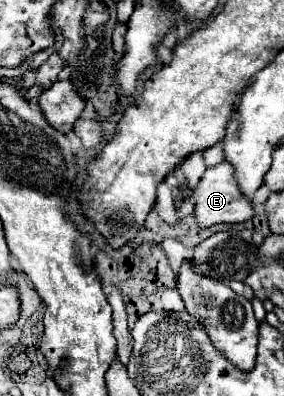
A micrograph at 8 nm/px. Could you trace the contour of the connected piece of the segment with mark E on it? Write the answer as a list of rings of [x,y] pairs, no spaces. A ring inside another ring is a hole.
[[[222,161],[220,165],[206,169],[200,183],[192,191],[194,193],[192,195],[194,205],[196,205],[194,207],[194,217],[196,217],[196,223],[198,223],[200,229],[206,229],[206,227],[212,227],[212,225],[218,225],[218,223],[242,223],[242,221],[248,221],[254,215],[252,203],[240,193],[232,171],[234,171],[232,165]]]

